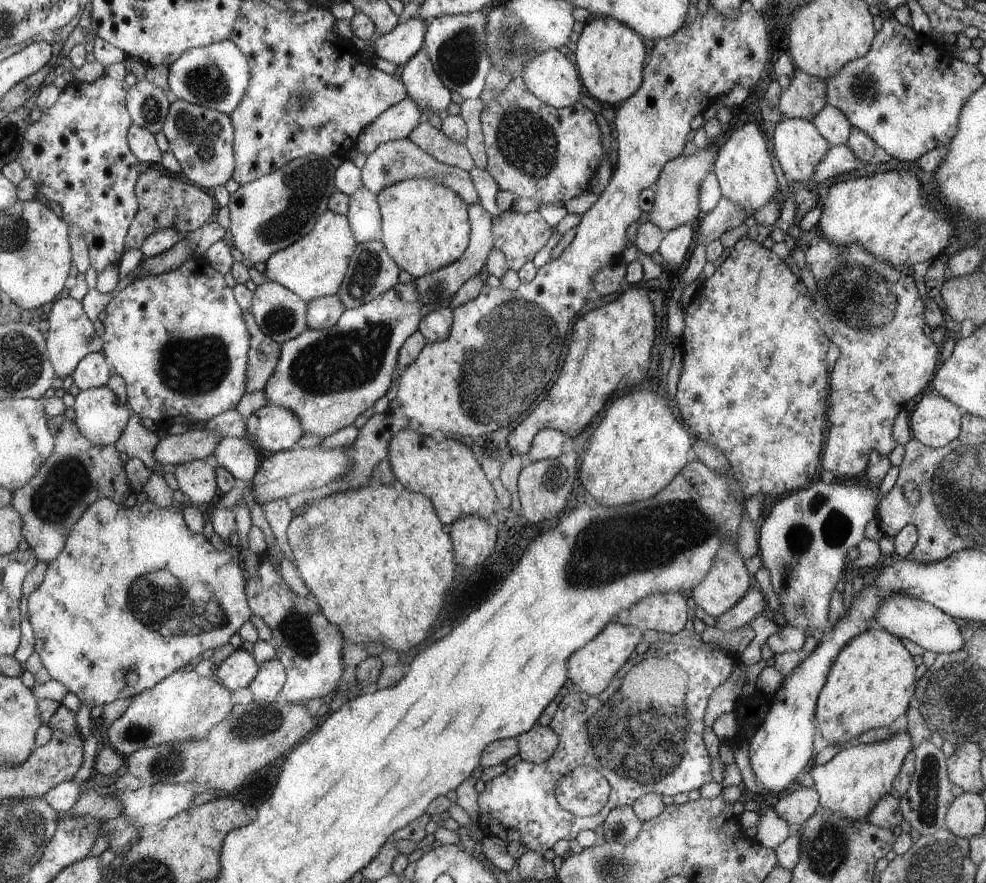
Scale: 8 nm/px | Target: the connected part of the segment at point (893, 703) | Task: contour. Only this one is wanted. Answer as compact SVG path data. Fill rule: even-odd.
M869 627L866 632L862 632L846 644L843 651L836 656L835 663L828 672L827 683L818 695L816 719L822 736L828 740L828 744L841 747L844 742L858 738L864 732L891 727L898 716L907 714L908 702L914 694L914 682L916 682L916 664L902 644L902 640L889 633L887 629L877 630Z

